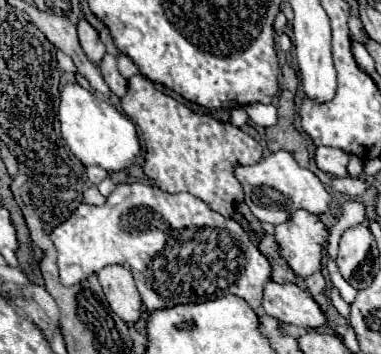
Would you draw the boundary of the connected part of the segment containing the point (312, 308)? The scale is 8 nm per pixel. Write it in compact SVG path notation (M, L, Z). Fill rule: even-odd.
M269 280L265 284L263 310L281 322L303 328L319 328L325 324L325 316L319 304L311 298L309 292L295 284L277 284Z

